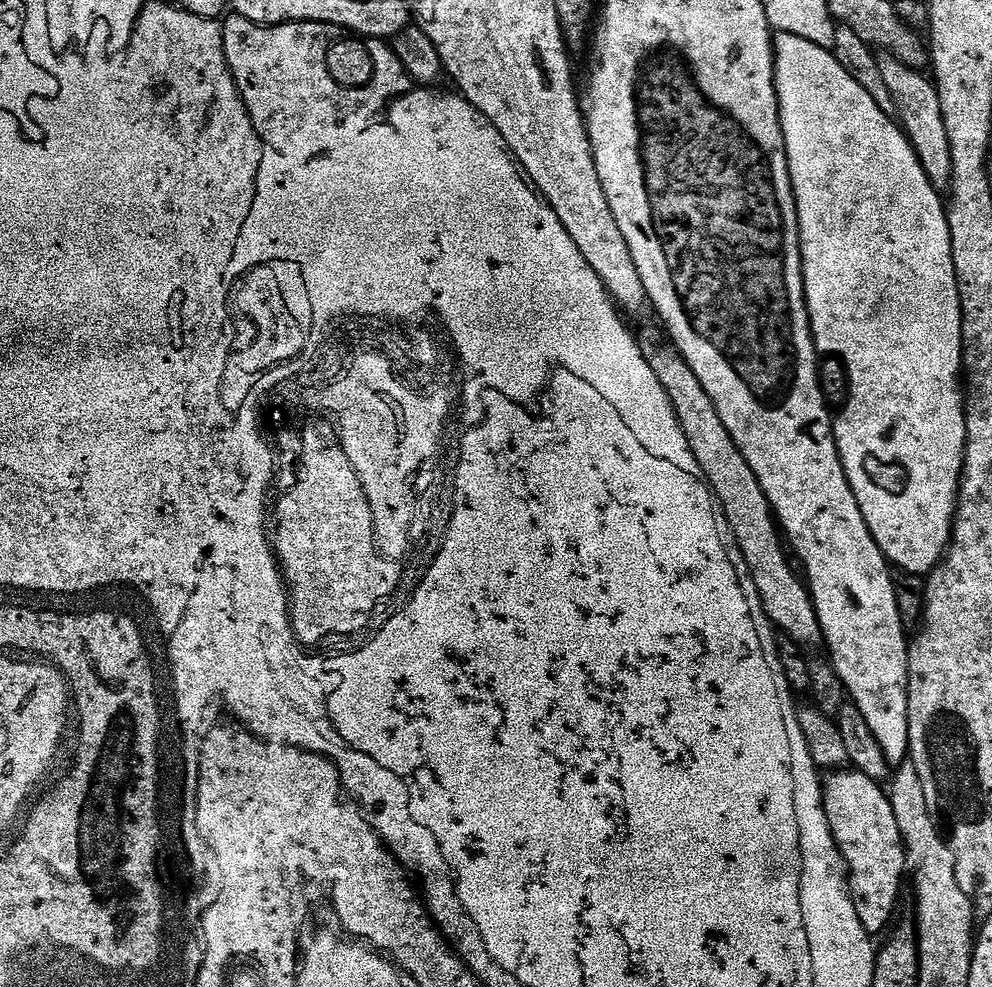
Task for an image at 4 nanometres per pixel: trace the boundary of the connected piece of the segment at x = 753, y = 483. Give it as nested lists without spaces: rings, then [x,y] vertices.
[[[645,343],[644,357],[646,362],[650,362],[650,370],[654,370],[658,378],[659,391],[666,398],[670,398],[679,435],[680,432],[684,435],[684,440],[692,451],[691,459],[695,467],[702,470],[708,487],[712,489],[713,497],[718,501],[718,508],[726,521],[727,531],[728,528],[732,531],[732,536],[740,547],[740,556],[744,559],[749,574],[752,575],[753,586],[756,587],[755,595],[764,607],[768,619],[783,635],[811,650],[822,640],[818,614],[812,605],[812,593],[809,592],[807,583],[799,575],[796,577],[788,565],[789,553],[782,543],[778,521],[770,502],[758,478],[754,478],[750,462],[746,462],[738,446],[734,446],[730,430],[722,426],[722,418],[718,418],[718,410],[714,410],[714,402],[710,402],[710,394],[706,394],[706,390],[702,390],[702,382],[694,378],[694,370],[690,370],[690,366],[680,357],[675,347],[664,344]]]

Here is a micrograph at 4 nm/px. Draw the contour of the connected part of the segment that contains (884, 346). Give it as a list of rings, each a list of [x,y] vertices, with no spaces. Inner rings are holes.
[[[776,32],[774,59],[776,97],[780,100],[780,125],[784,135],[784,149],[788,155],[792,193],[796,199],[804,297],[808,303],[812,341],[816,344],[817,353],[840,356],[841,362],[848,367],[848,401],[845,402],[840,416],[838,412],[834,420],[834,435],[840,461],[850,482],[850,490],[854,490],[858,510],[862,510],[862,518],[866,518],[866,526],[889,565],[896,567],[897,564],[901,573],[924,578],[944,559],[944,553],[948,551],[952,538],[952,522],[956,515],[956,497],[960,495],[960,477],[964,475],[964,447],[968,441],[964,417],[965,393],[962,391],[962,306],[958,294],[958,278],[954,270],[946,204],[941,193],[930,182],[926,170],[922,170],[916,157],[916,149],[903,127],[878,108],[874,99],[842,68],[829,49],[814,46],[814,42],[806,42],[806,38],[798,38],[794,34]]]

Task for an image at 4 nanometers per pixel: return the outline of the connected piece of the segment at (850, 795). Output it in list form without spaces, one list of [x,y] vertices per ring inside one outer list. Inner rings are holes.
[[[833,771],[829,775],[832,777],[823,781],[826,818],[847,868],[858,922],[862,922],[870,934],[883,933],[889,927],[888,919],[896,912],[900,887],[906,884],[904,837],[899,832],[889,793],[883,787],[880,789],[881,785],[874,778],[860,771],[846,771]]]

